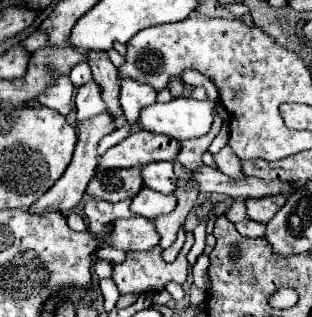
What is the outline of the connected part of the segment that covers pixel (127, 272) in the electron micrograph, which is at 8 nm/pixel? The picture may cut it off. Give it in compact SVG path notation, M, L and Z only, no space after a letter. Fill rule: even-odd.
M188 231L186 233L186 243L184 243L184 247L180 249L180 253L178 253L178 257L176 257L176 261L174 263L166 263L164 259L162 259L162 249L160 249L160 245L156 245L156 247L152 247L152 251L128 251L126 253L126 261L124 263L120 263L120 265L116 265L114 267L114 275L112 275L112 279L114 279L114 283L118 285L118 291L120 291L120 295L126 295L126 293L138 293L138 295L144 295L144 293L148 293L148 291L162 291L170 281L174 281L174 283L184 283L186 281L186 277L188 277L188 261L186 261L186 253L190 251L190 247L192 247L192 243L194 243L194 235L192 235L192 231Z

